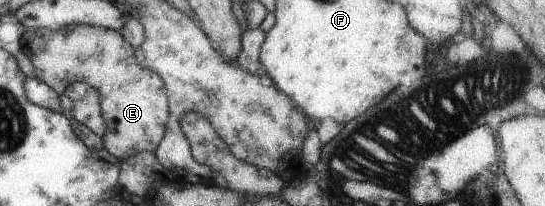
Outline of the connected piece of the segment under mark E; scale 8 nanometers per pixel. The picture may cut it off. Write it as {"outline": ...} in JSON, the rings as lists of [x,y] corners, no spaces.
{"outline":[[[66,25],[56,31],[42,27],[24,31],[19,41],[22,43],[22,52],[32,64],[36,78],[53,89],[58,96],[64,93],[67,85],[74,82],[88,83],[96,89],[106,125],[106,131],[101,137],[101,147],[106,148],[108,153],[123,160],[135,153],[153,152],[156,149],[168,121],[168,91],[156,71],[138,65],[134,48],[117,31],[92,25]]]}

